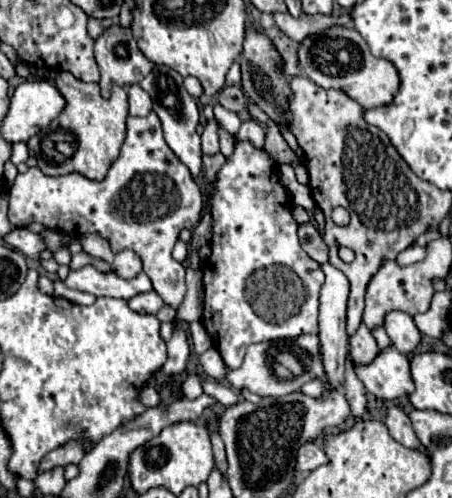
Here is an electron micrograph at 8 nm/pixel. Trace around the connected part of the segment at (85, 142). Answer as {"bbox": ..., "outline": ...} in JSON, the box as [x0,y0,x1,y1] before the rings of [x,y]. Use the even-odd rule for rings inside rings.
{"bbox":[27,70,129,180],"outline":[[[55,70],[49,74],[49,80],[55,84],[61,96],[65,96],[65,112],[61,112],[61,116],[57,116],[57,120],[53,120],[45,132],[41,130],[27,142],[29,156],[37,160],[37,168],[47,176],[79,172],[89,180],[103,180],[125,142],[125,122],[129,116],[125,88],[115,86],[111,90],[111,98],[105,100],[99,94],[99,84],[81,82],[71,72]]]}

